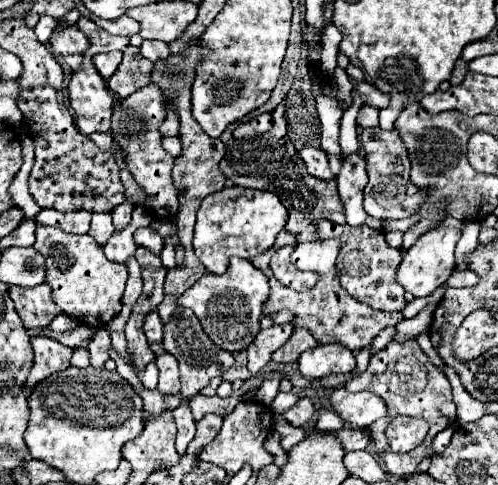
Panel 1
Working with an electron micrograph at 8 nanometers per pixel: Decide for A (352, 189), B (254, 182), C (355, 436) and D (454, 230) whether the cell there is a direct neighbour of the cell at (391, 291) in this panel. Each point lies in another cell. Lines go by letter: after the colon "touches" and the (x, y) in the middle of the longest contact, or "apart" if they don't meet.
A: touches (355, 226)
B: touches (326, 219)
C: apart
D: touches (395, 275)

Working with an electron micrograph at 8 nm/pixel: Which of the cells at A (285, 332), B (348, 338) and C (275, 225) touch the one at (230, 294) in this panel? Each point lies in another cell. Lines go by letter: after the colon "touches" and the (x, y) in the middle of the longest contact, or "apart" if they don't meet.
A: touches (253, 339)
B: touches (263, 305)
C: touches (229, 264)

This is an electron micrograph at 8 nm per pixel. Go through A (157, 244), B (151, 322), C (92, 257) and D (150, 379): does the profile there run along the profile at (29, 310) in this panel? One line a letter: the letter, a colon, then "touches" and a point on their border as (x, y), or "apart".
A: apart
B: apart
C: touches (53, 298)
D: apart

